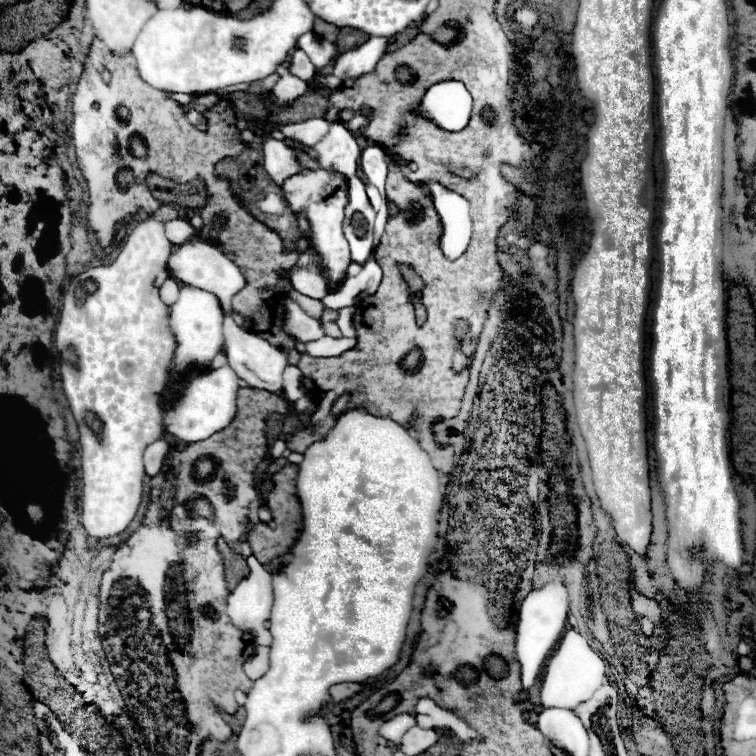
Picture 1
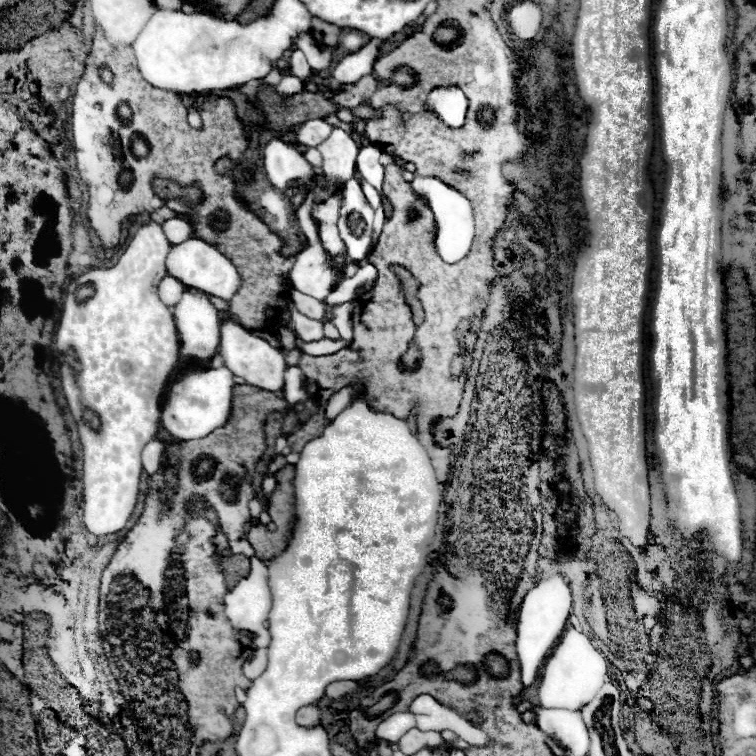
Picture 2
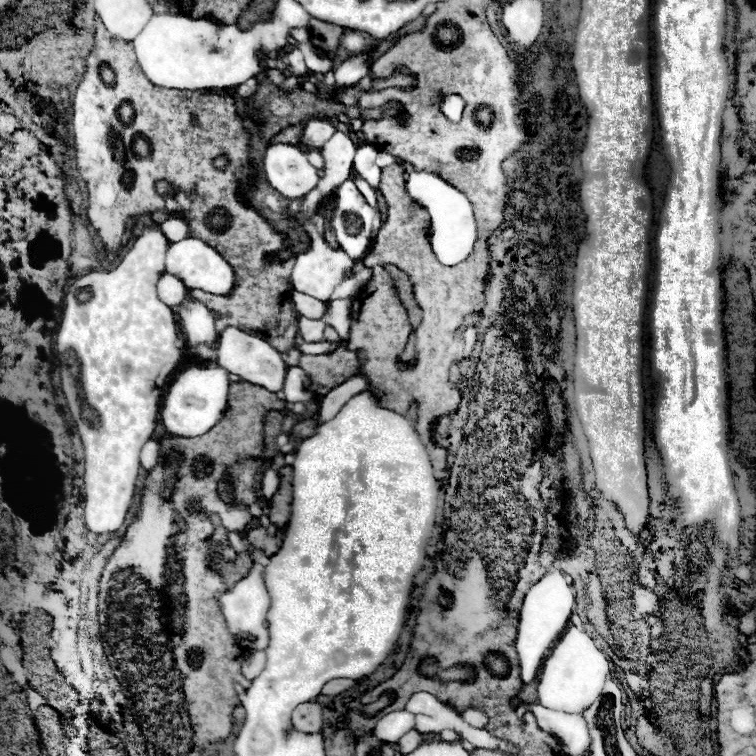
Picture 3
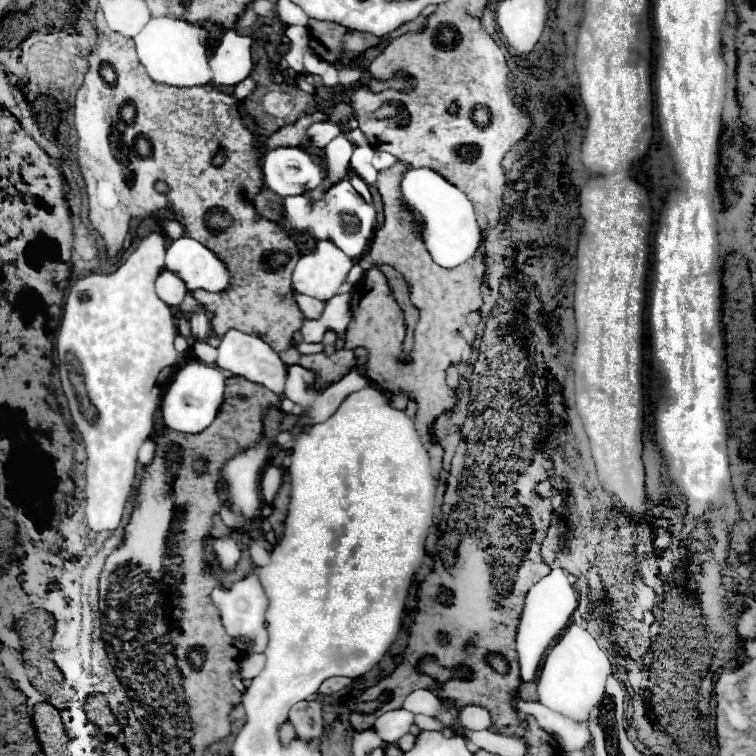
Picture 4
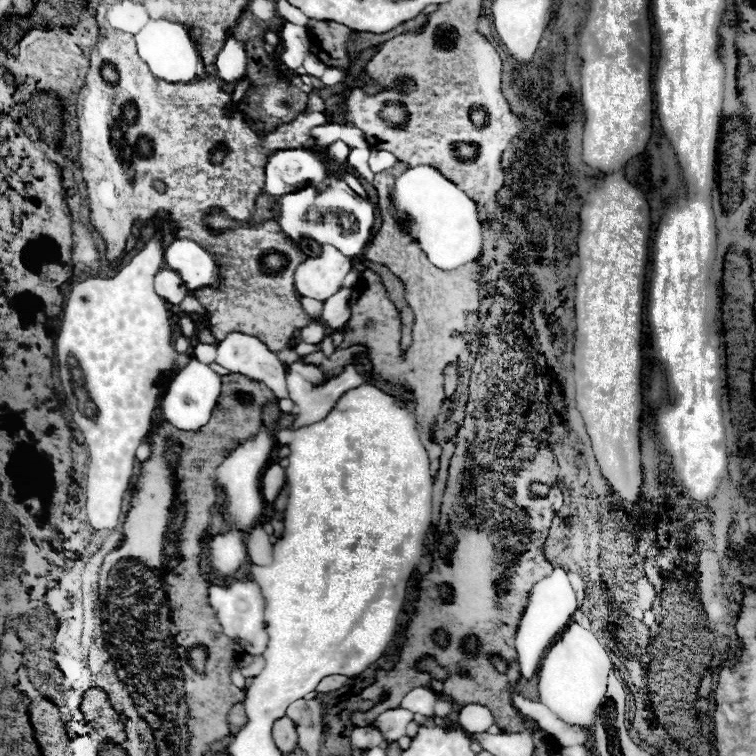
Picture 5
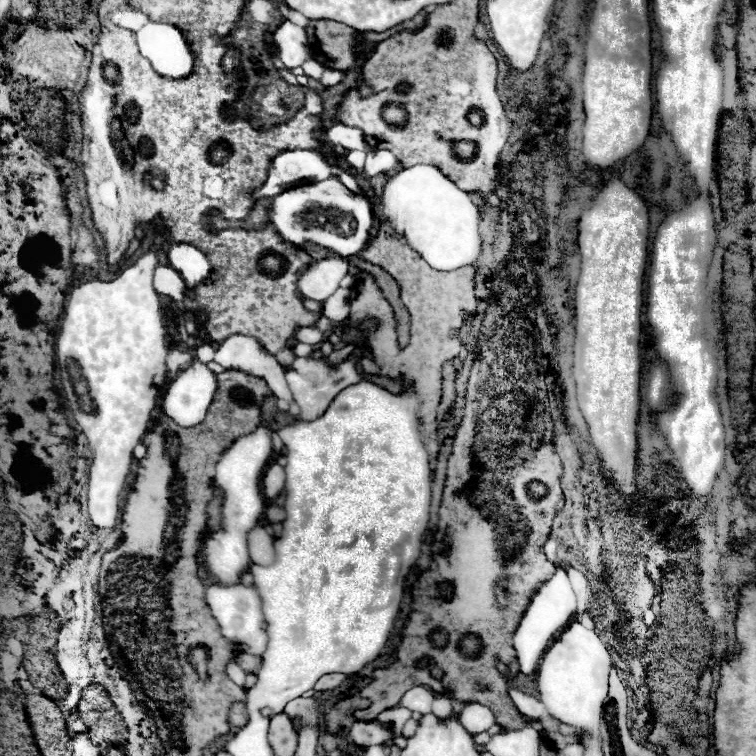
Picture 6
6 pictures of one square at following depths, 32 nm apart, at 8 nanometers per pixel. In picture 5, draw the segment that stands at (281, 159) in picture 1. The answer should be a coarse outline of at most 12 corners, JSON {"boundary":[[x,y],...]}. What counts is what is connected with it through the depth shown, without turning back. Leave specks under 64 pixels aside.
{"boundary":[[276,150],[264,192],[284,196],[330,174],[318,154]]}

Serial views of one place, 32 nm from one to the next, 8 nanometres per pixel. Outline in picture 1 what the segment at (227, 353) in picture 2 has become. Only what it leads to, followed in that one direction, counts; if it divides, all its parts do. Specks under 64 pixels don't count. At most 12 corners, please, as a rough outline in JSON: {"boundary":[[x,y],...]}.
{"boundary":[[226,316],[222,354],[252,388],[278,392],[286,354]]}

